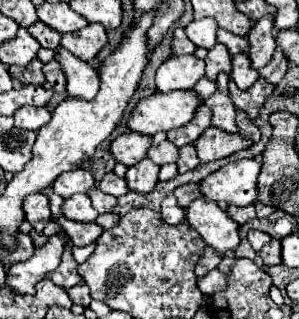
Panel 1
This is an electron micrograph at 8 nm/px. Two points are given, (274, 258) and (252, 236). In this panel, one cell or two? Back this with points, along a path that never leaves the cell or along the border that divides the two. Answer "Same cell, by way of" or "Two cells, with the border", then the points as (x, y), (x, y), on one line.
Two cells, with the border (257, 252), (259, 252), (265, 245), (268, 245), (271, 242), (272, 238)

